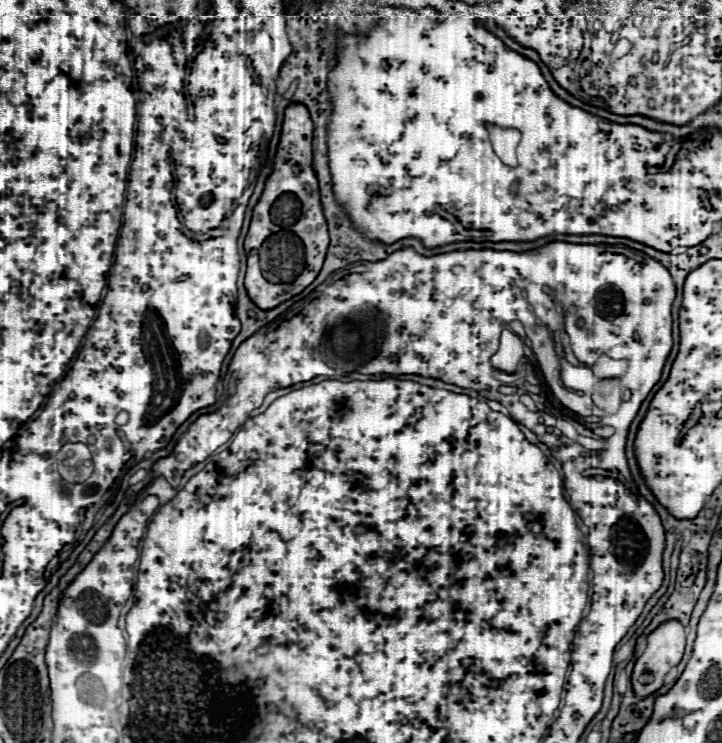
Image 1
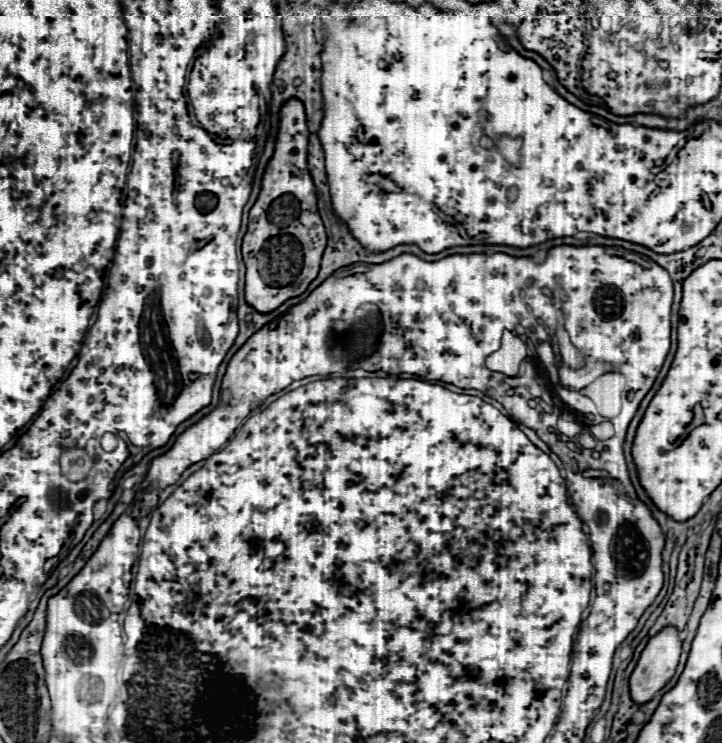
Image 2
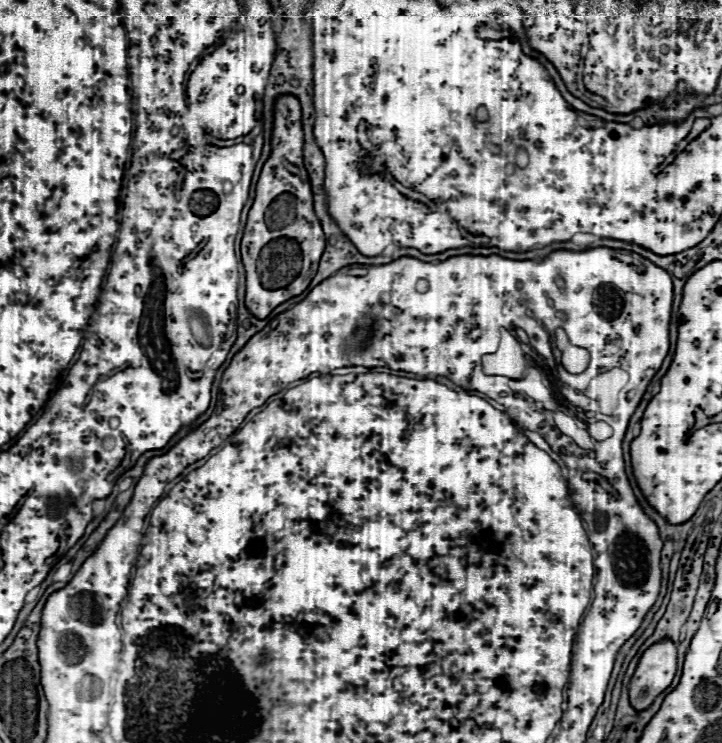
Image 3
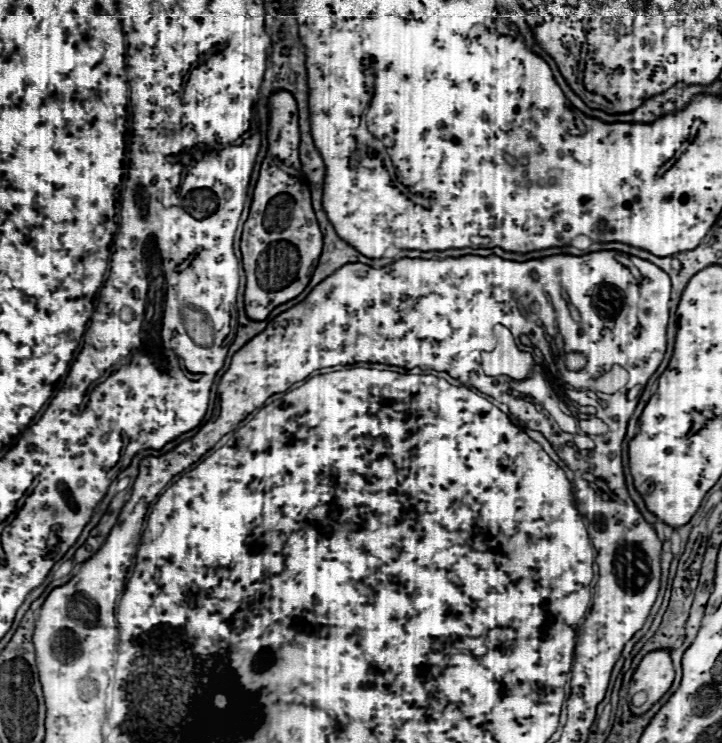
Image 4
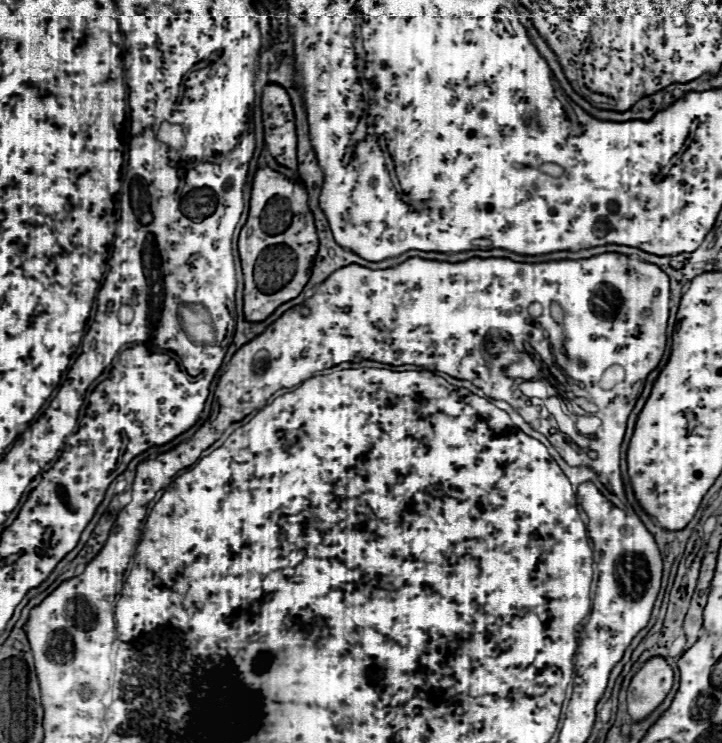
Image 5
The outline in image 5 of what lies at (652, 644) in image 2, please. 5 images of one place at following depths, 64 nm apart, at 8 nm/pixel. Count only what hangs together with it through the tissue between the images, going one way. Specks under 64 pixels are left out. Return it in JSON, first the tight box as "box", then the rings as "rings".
{"box":[628,656,672,722],"rings":[[[660,656],[650,658],[640,668],[628,688],[628,714],[632,722],[644,720],[664,702],[672,688],[672,676],[672,668]]]}

